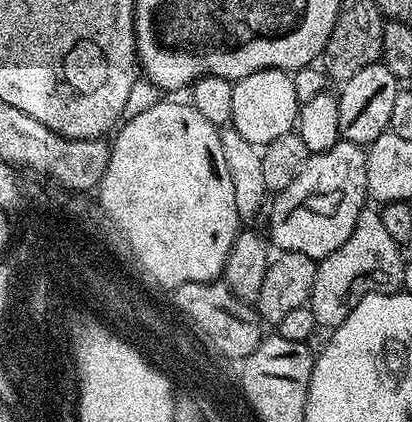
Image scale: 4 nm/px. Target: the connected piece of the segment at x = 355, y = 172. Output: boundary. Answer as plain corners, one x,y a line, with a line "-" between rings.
340,139
337,144
330,146
325,152
313,152
309,155
306,166
298,170
298,178
286,186
286,190
275,193
272,204
272,213
268,216
267,235
273,249
280,252
297,252
306,254
310,259
317,262
325,260
346,238
350,238
354,231
354,222
358,222
358,214
366,206
369,199
368,187
366,186
366,158
367,151
361,145

